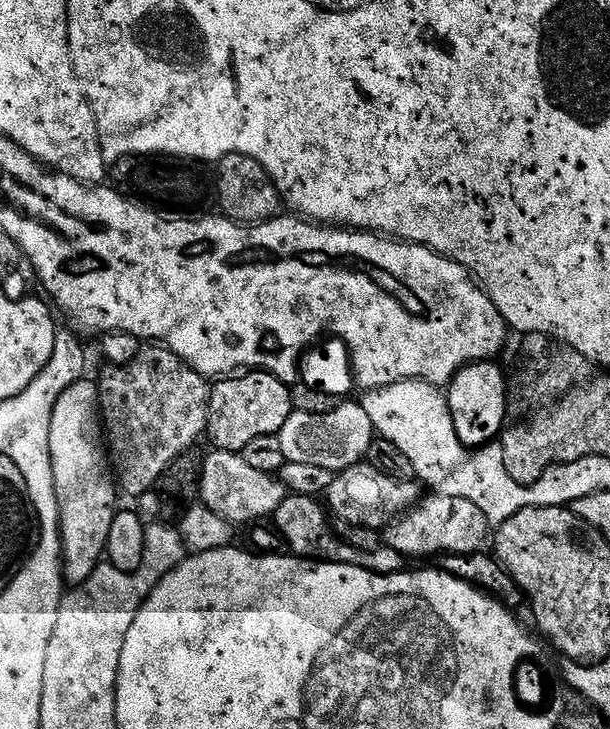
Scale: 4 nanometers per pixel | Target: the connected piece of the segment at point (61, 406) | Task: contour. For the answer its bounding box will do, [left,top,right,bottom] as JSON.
[50,378,118,586]

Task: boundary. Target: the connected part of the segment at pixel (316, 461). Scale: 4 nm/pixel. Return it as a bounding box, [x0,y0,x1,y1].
[278,402,371,473]

